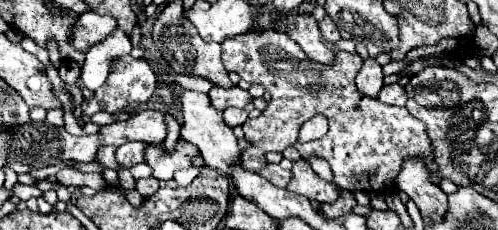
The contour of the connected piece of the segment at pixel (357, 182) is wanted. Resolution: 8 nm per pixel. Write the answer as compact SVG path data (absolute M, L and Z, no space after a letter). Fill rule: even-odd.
M271 30L249 31L247 34L235 36L225 40L223 44L223 64L229 72L237 72L243 80L251 82L251 84L261 84L271 100L267 104L267 108L261 112L261 116L247 120L243 124L243 132L245 138L251 142L251 148L243 150L241 162L243 168L251 170L251 172L259 172L261 168L265 168L267 160L265 160L265 152L283 152L287 146L297 146L297 150L301 152L301 156L305 160L309 160L313 154L325 158L335 174L335 184L343 190L349 192L357 192L357 190L365 190L367 194L387 194L387 192L395 192L395 176L401 172L403 160L415 156L423 156L425 164L427 164L427 172L431 172L431 182L435 186L441 184L441 178L435 176L437 168L433 162L433 146L431 140L425 132L425 126L419 124L417 118L413 118L407 108L397 108L397 106L389 106L383 104L375 98L367 98L361 92L357 92L355 88L355 74L359 72L363 60L359 54L349 54L339 50L335 54L335 64L315 64L313 60L307 60L307 56L301 54L301 48L297 42L293 42L291 38L287 38L287 34L283 32L275 32ZM315 114L323 114L329 120L329 132L325 138L309 142L309 144L297 144L297 136L299 130L303 126L303 122L307 122L309 118L313 118Z

